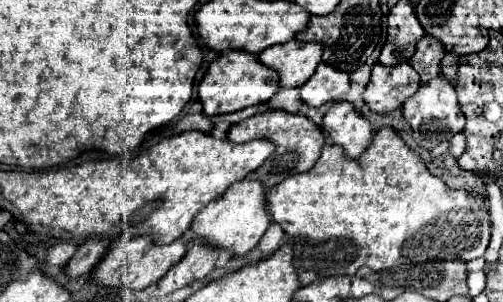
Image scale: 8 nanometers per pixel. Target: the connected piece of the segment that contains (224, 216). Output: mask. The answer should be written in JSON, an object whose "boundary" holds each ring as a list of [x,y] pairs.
{"boundary":[[[243,179],[231,185],[223,195],[213,199],[207,207],[203,207],[193,223],[191,231],[195,233],[197,239],[203,243],[217,247],[217,249],[227,249],[231,251],[233,257],[245,257],[253,247],[257,247],[261,235],[267,231],[271,225],[271,217],[265,209],[265,189],[259,185],[255,179]]]}

